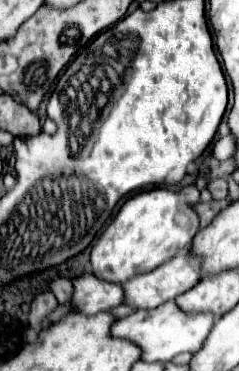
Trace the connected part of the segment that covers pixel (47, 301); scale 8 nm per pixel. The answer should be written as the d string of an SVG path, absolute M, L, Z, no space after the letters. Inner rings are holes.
M50 290L38 292L30 304L30 326L40 332L42 330L42 322L44 318L58 306L58 300L54 298L54 294Z

